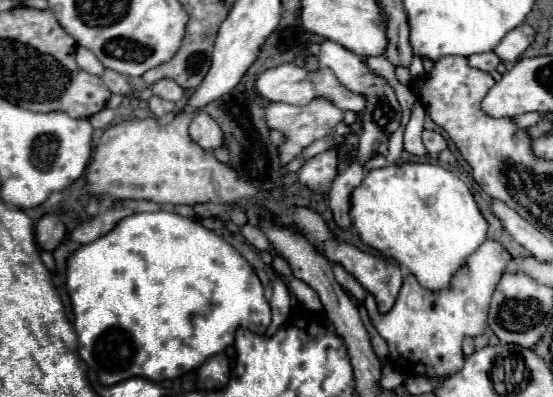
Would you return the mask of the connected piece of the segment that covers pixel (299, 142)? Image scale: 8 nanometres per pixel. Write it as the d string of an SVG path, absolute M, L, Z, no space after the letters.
M316 99L306 107L296 107L296 105L288 105L288 103L270 103L266 107L268 127L286 133L286 143L280 147L282 163L290 163L312 141L326 137L342 121L342 117L344 117L344 113L340 109L336 109L336 107L332 107L332 103L328 103L326 99Z

